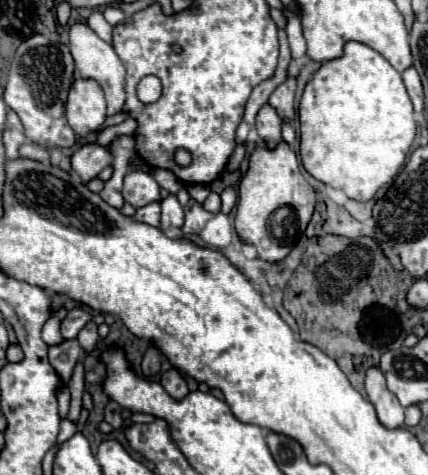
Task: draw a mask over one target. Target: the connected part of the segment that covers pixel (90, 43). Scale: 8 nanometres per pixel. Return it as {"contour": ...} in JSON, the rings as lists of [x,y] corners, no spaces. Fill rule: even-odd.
{"contour":[[[74,23],[70,27],[70,51],[76,63],[76,69],[80,73],[80,77],[84,79],[94,79],[98,81],[98,85],[104,89],[106,93],[106,101],[108,101],[108,117],[120,113],[122,105],[124,105],[124,77],[126,77],[126,69],[120,61],[120,57],[114,53],[112,45],[102,41],[86,23]]]}

